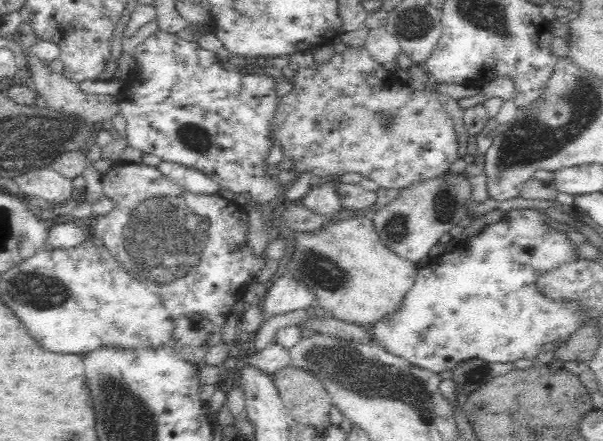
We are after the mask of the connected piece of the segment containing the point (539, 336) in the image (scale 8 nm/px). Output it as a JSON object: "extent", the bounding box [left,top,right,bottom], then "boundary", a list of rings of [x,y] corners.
{"extent":[366,208,582,374],"boundary":[[[532,208],[514,209],[494,216],[479,234],[461,241],[452,251],[431,259],[425,268],[417,268],[410,290],[396,310],[366,327],[369,340],[403,358],[416,368],[434,374],[452,370],[462,362],[480,359],[486,362],[512,362],[532,358],[548,342],[560,342],[582,328],[581,312],[573,304],[550,302],[533,285],[537,276],[550,268],[577,257],[575,243],[549,226],[548,216]]]}

